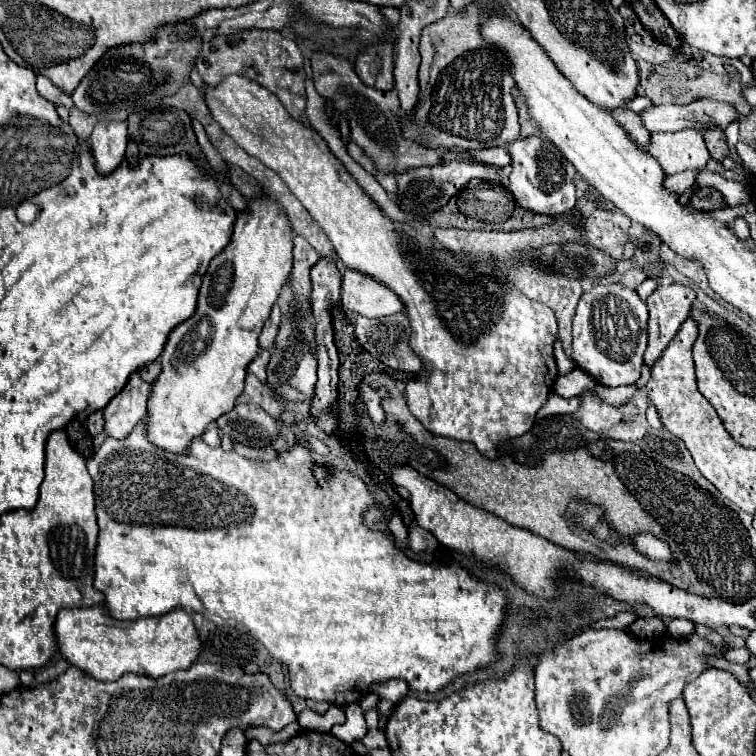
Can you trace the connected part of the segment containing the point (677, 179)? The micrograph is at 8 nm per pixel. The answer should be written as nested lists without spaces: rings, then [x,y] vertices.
[[[684,170],[684,172],[678,172],[678,174],[674,174],[674,176],[668,178],[668,186],[672,186],[672,190],[686,192],[686,190],[692,188],[692,184],[696,182],[698,172],[700,172],[700,170]]]

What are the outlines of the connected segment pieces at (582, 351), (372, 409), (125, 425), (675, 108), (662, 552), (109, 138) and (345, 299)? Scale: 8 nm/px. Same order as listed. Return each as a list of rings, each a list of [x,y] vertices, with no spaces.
[[[620,282],[598,284],[590,292],[584,292],[580,302],[578,302],[574,322],[572,322],[572,338],[574,338],[572,340],[572,350],[574,350],[576,364],[578,364],[578,360],[584,360],[582,362],[584,370],[588,370],[604,386],[615,388],[635,384],[640,378],[640,366],[644,362],[642,356],[644,356],[644,350],[646,350],[646,344],[648,344],[646,322],[648,322],[646,304],[638,298],[638,294],[634,290],[626,288]]]
[[[366,382],[360,384],[360,392],[362,392],[362,400],[364,400],[366,408],[368,408],[370,418],[376,420],[376,422],[378,422],[378,420],[384,420],[384,412],[382,412],[382,406],[380,406],[384,392],[378,394],[376,390],[370,390],[370,386],[368,386]]]
[[[132,374],[124,390],[108,402],[104,412],[104,432],[112,438],[124,438],[132,428],[144,420],[146,400],[150,384],[142,382],[138,374]]]
[[[700,98],[690,104],[662,104],[652,106],[640,114],[644,126],[654,132],[676,132],[676,130],[706,130],[706,128],[722,128],[730,122],[740,122],[740,114],[734,106],[710,98]]]
[[[642,532],[642,534],[634,534],[632,536],[632,542],[636,544],[634,548],[644,554],[646,558],[650,560],[660,560],[660,562],[674,562],[674,556],[670,552],[670,546],[668,542],[656,538],[654,534],[650,532]]]
[[[98,122],[90,136],[90,146],[100,174],[110,174],[122,162],[128,142],[126,122]]]
[[[346,270],[342,280],[342,308],[354,310],[368,318],[382,318],[404,310],[404,302],[392,290],[356,270]]]

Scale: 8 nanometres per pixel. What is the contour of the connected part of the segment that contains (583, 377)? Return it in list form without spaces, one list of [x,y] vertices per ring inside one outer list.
[[[575,367],[571,373],[557,376],[553,390],[563,398],[571,398],[580,394],[585,388],[593,390],[595,386],[596,381],[588,373],[580,367]]]

